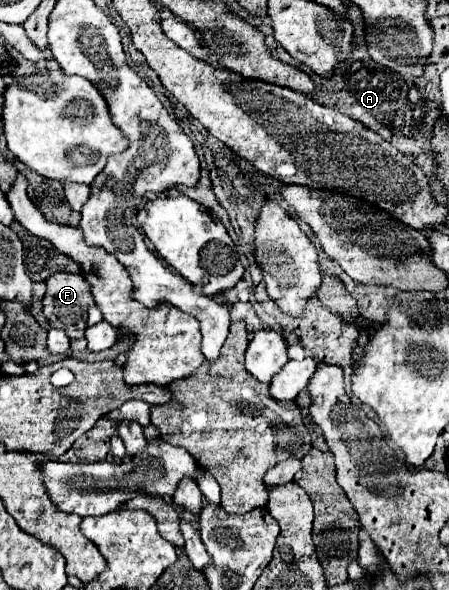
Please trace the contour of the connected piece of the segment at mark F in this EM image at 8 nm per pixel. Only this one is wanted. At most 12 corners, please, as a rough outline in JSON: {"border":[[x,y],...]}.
{"border":[[50,275],[42,305],[52,327],[84,337],[94,305],[84,277]]}

